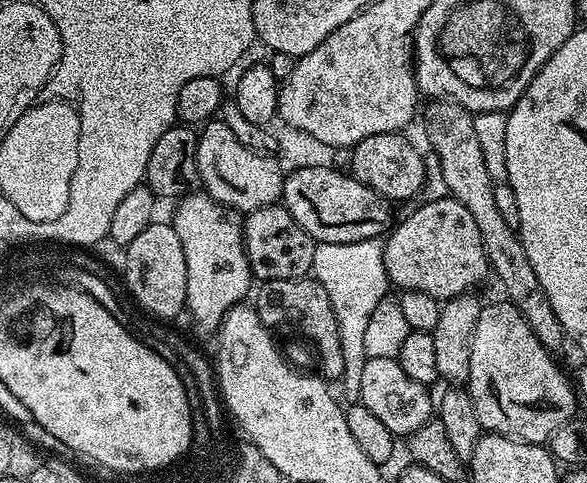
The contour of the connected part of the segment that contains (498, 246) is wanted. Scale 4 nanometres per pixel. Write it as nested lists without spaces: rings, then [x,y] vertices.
[[[445,97],[429,102],[424,111],[424,127],[428,130],[428,143],[440,162],[440,175],[448,186],[447,194],[457,199],[474,216],[478,225],[478,233],[482,233],[482,245],[488,254],[489,268],[500,278],[504,286],[507,302],[514,304],[522,313],[524,320],[530,325],[533,333],[542,341],[542,345],[553,353],[566,343],[566,336],[558,317],[554,317],[554,309],[550,309],[550,301],[538,285],[538,277],[530,265],[530,257],[526,257],[526,249],[522,245],[517,228],[506,225],[498,204],[494,201],[494,182],[486,169],[482,157],[482,148],[474,131],[473,112]]]

